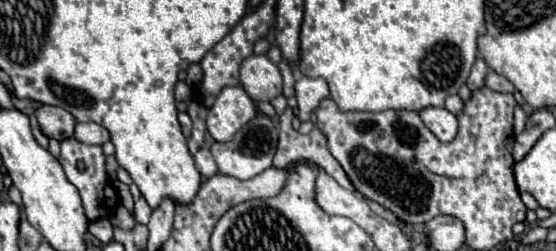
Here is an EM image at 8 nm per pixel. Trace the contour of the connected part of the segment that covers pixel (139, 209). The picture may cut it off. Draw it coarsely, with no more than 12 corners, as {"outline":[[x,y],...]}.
{"outline":[[136,184],[130,186],[134,196],[134,218],[148,224],[152,208]]}

